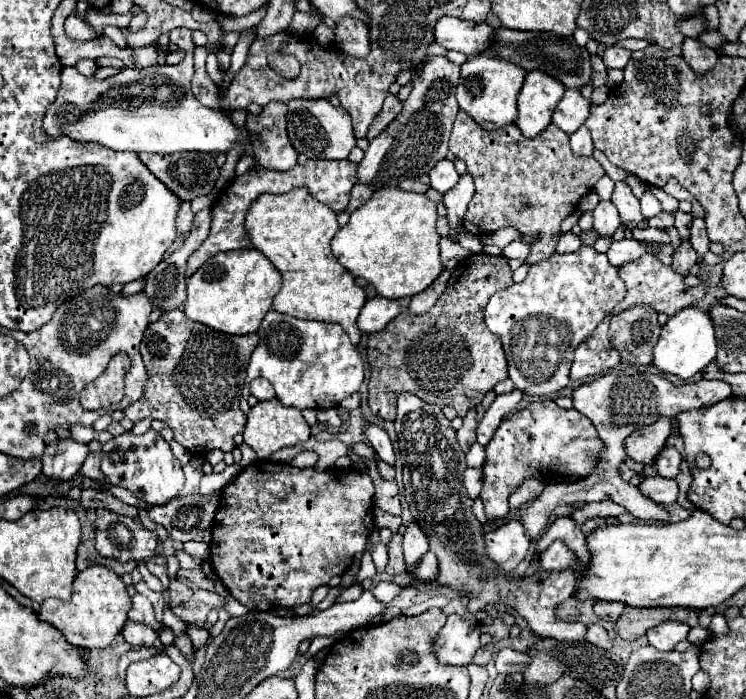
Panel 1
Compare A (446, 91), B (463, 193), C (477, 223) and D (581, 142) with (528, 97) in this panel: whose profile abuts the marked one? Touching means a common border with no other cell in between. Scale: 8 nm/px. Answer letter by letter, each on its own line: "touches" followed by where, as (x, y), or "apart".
A: apart
B: apart
C: touches (526, 135)
D: apart

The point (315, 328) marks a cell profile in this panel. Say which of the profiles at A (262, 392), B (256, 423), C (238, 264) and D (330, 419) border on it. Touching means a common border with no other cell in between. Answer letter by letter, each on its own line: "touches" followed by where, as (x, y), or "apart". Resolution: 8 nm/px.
A: touches (269, 382)
B: touches (286, 405)
C: touches (263, 320)
D: touches (326, 408)

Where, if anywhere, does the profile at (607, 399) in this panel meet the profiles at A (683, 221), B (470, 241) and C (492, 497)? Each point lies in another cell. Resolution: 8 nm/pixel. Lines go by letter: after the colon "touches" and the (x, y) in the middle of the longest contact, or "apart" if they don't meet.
A: apart
B: apart
C: touches (598, 453)

